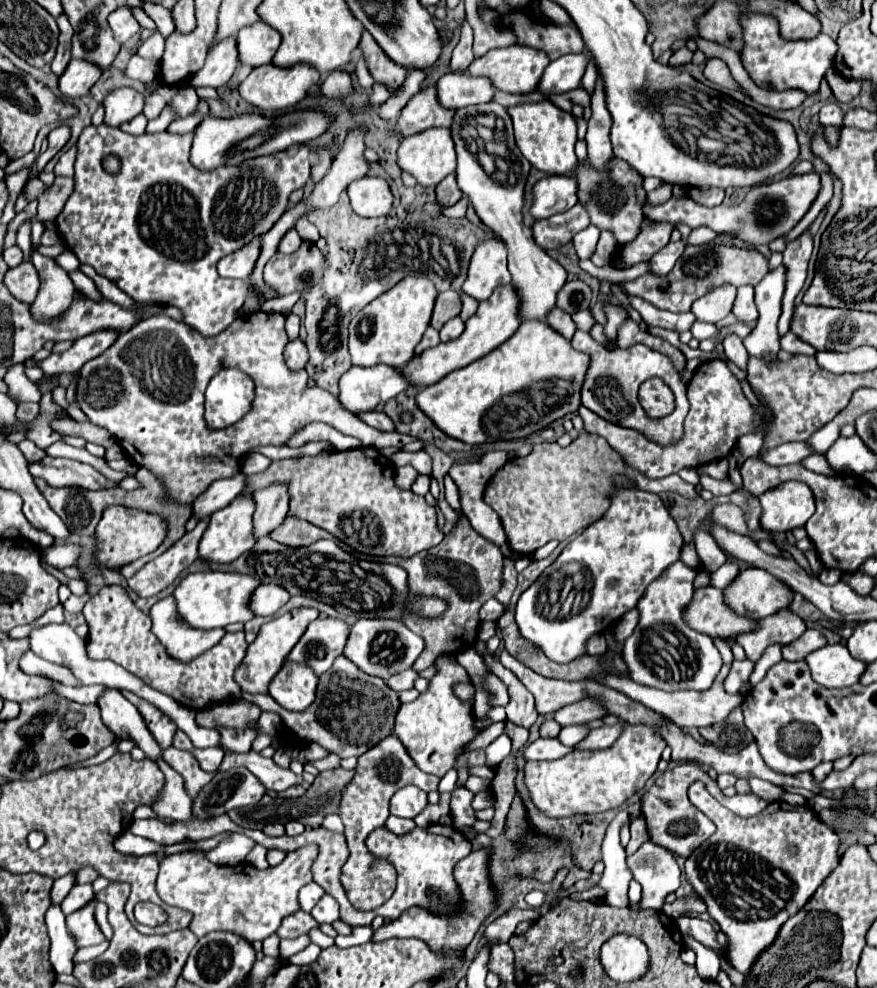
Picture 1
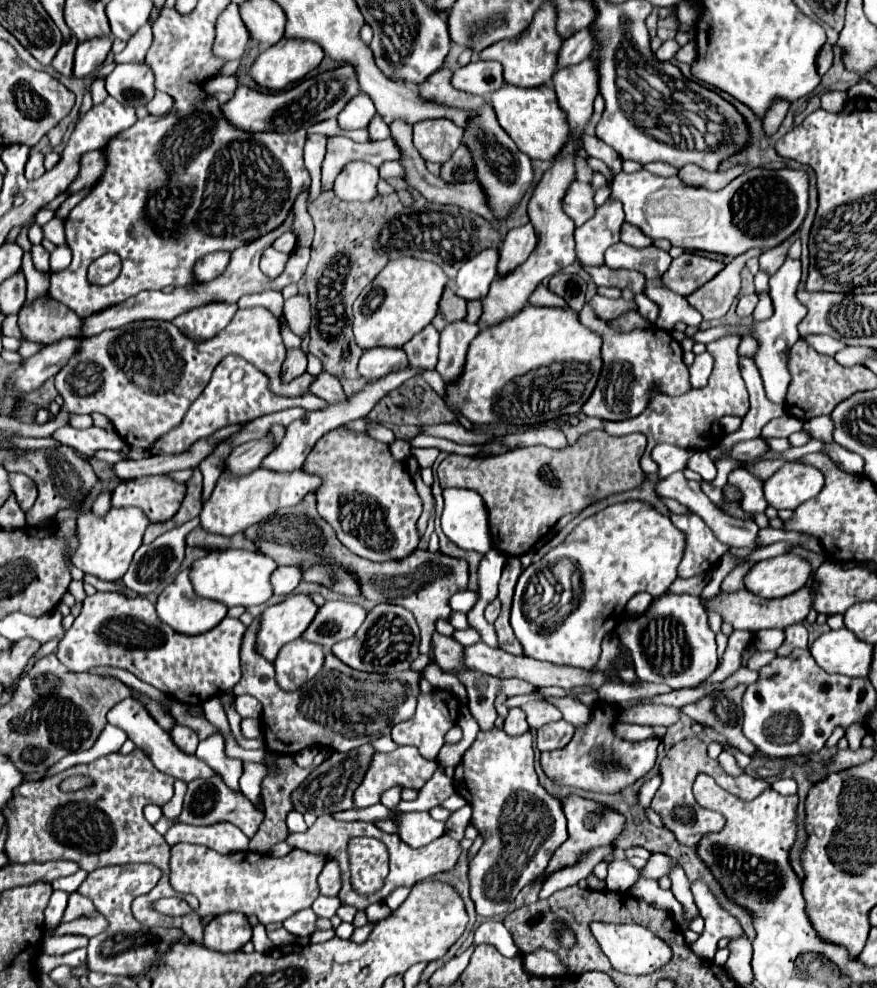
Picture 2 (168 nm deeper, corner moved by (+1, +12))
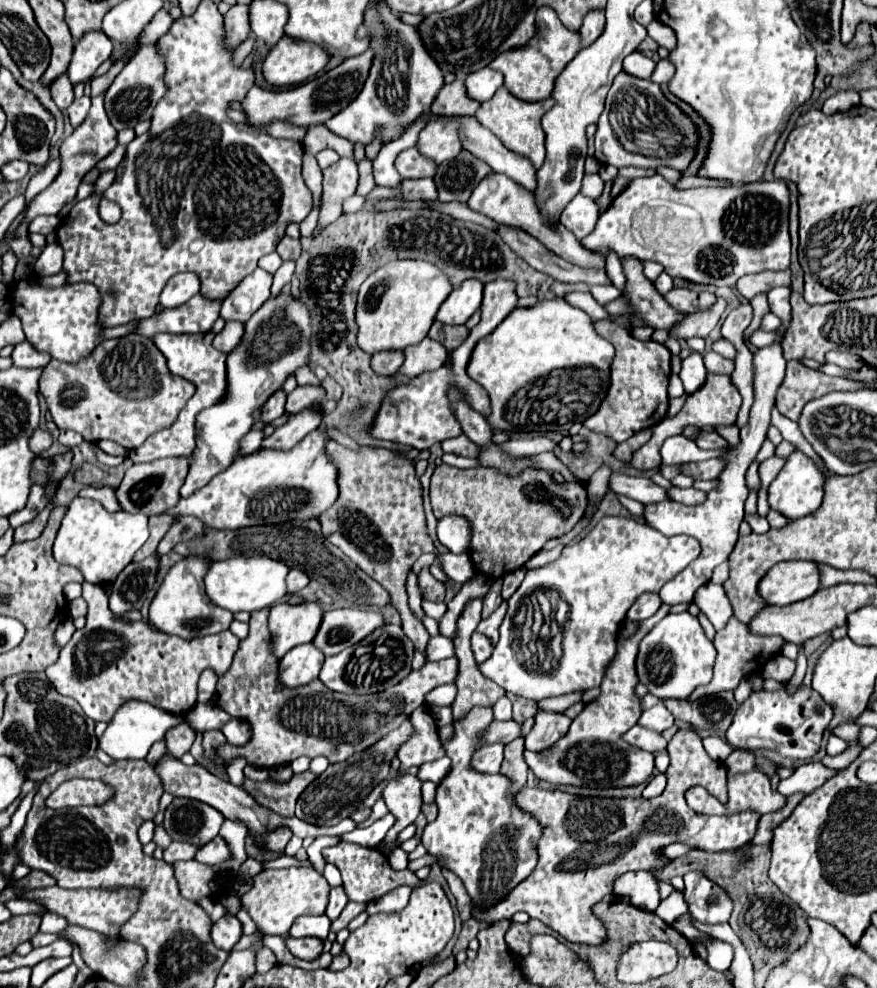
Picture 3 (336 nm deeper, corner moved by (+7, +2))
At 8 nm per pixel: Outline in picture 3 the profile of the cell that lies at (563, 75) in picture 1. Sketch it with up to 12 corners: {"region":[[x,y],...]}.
{"region":[[593,10],[579,28],[583,48],[591,46],[605,28],[605,12]]}

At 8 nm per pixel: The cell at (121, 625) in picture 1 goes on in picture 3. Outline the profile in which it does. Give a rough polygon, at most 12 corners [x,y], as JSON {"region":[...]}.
{"region":[[83,582],[87,624],[45,674],[93,720],[129,698],[187,714],[239,638],[123,622]]}

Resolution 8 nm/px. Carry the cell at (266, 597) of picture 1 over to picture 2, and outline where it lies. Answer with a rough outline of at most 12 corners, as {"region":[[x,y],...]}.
{"region":[[299,566],[273,572],[273,592],[291,594],[301,582]]}

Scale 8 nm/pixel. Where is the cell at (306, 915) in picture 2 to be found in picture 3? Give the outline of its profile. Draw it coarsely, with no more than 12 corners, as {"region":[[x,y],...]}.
{"region":[[285,936],[287,948],[303,960],[321,954],[319,938]]}

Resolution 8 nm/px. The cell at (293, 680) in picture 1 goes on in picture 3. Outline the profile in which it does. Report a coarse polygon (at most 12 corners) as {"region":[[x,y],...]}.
{"region":[[291,648],[279,662],[279,682],[299,688],[319,676],[323,652]]}

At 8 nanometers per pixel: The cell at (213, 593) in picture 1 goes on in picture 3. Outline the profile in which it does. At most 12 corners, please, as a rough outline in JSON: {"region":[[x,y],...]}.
{"region":[[265,556],[213,562],[207,596],[255,612],[285,596],[289,568]]}

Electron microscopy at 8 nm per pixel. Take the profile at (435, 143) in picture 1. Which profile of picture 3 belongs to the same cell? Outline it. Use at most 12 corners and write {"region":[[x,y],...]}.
{"region":[[437,120],[415,148],[437,166],[461,152],[457,124]]}

